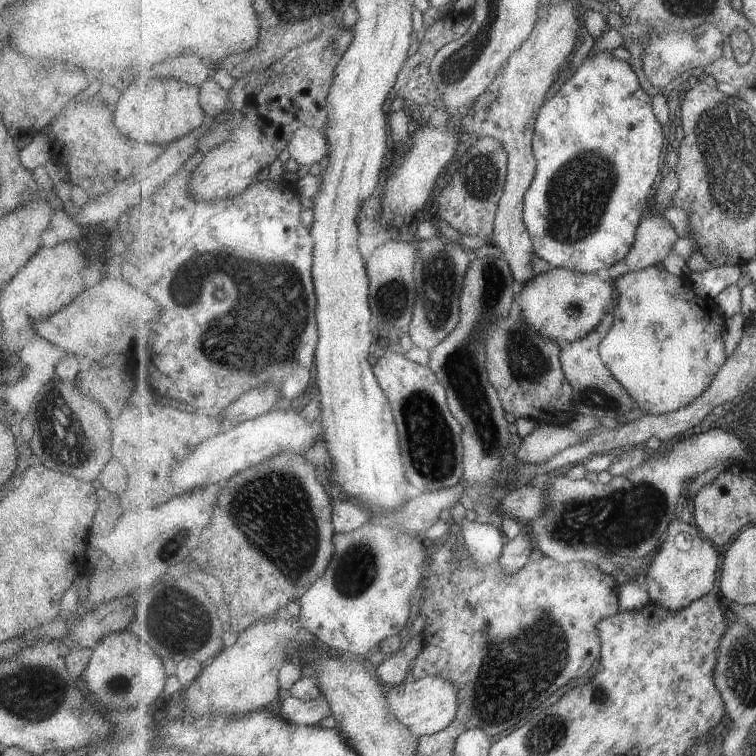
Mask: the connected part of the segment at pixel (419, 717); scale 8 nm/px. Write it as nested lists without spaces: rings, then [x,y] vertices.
[[[442,677],[410,678],[402,686],[389,687],[387,698],[400,722],[409,727],[417,738],[435,735],[448,728],[460,709],[457,688]]]

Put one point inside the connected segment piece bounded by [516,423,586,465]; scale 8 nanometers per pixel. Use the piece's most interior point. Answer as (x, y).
(546, 441)

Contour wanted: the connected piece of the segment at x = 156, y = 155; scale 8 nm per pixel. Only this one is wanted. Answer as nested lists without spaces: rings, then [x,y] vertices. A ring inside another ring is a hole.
[[[94,98],[87,102],[97,106],[87,108],[83,104],[77,104],[73,110],[65,108],[57,118],[53,118],[49,128],[54,136],[57,136],[57,146],[61,148],[59,152],[63,152],[63,156],[55,156],[55,160],[67,166],[66,173],[62,176],[72,186],[83,189],[87,197],[91,198],[109,193],[117,182],[129,178],[139,170],[147,172],[166,151],[166,146],[125,140],[125,137],[117,132],[117,127],[113,126],[113,114],[104,105],[95,103]]]

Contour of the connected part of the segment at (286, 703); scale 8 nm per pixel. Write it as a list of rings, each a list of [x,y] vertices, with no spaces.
[[[285,693],[282,702],[279,715],[297,725],[317,725],[325,718],[333,716],[329,702],[322,694],[314,700],[303,701],[292,694]]]

